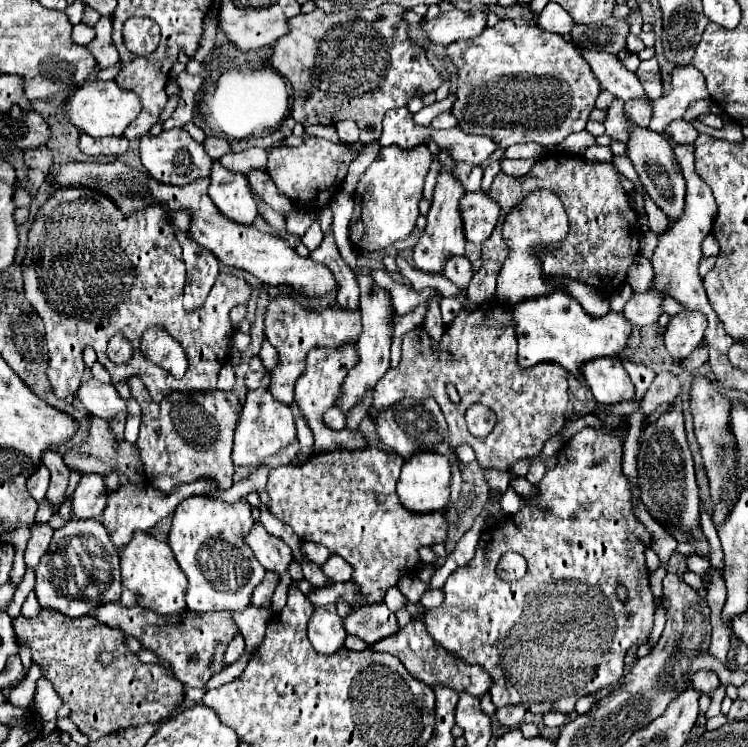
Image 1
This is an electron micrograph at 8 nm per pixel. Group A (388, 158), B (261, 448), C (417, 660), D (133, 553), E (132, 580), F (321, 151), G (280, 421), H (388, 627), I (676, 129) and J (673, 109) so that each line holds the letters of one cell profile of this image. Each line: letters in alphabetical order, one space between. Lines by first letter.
A
B G
C
D E
F
H
I
J

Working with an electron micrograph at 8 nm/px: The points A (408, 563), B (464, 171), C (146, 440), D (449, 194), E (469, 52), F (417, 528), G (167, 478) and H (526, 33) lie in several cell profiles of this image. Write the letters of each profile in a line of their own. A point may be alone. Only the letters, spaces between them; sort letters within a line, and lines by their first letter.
A F
B
C G
D
E H

